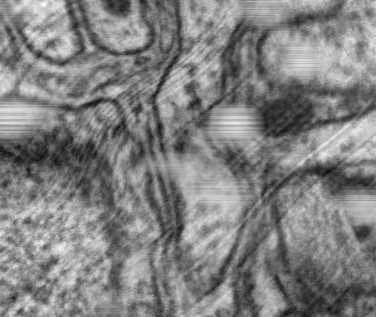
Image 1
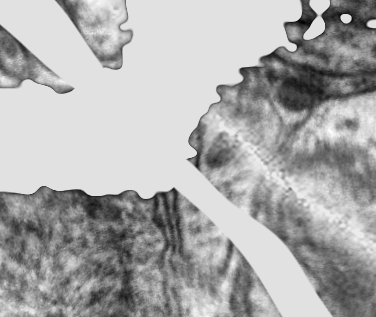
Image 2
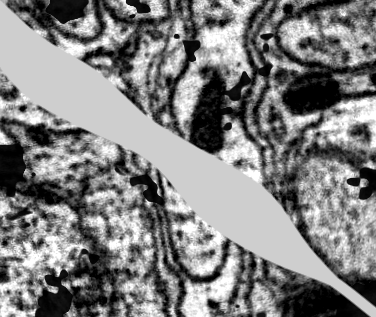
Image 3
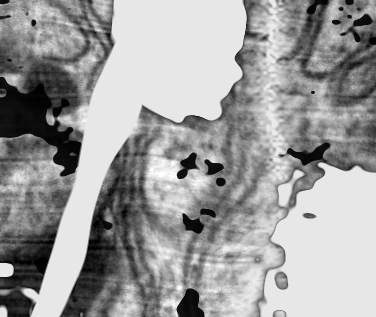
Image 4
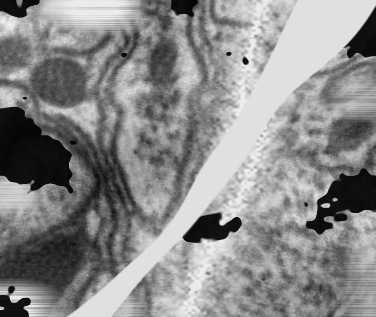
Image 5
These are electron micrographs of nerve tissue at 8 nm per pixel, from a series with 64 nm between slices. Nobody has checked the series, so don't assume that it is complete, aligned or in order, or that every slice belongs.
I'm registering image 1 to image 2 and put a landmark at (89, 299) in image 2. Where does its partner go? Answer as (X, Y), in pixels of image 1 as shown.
(74, 284)

